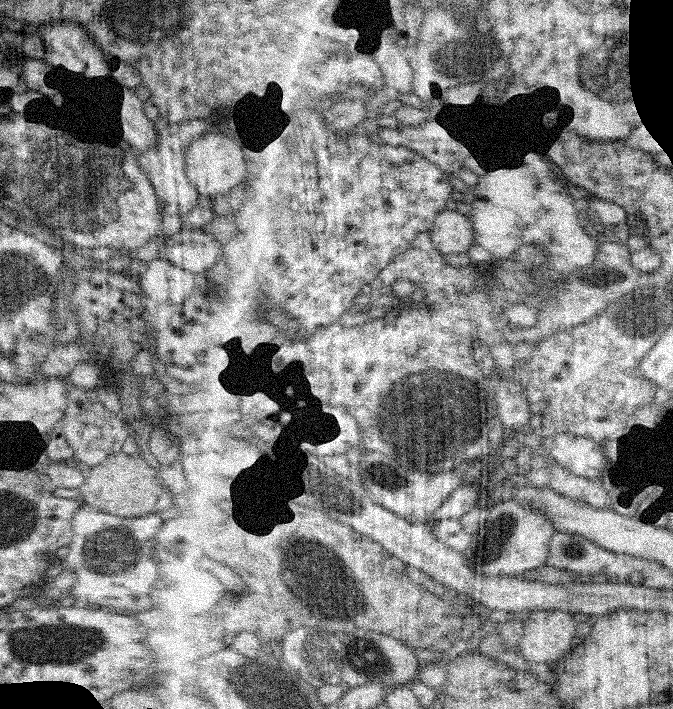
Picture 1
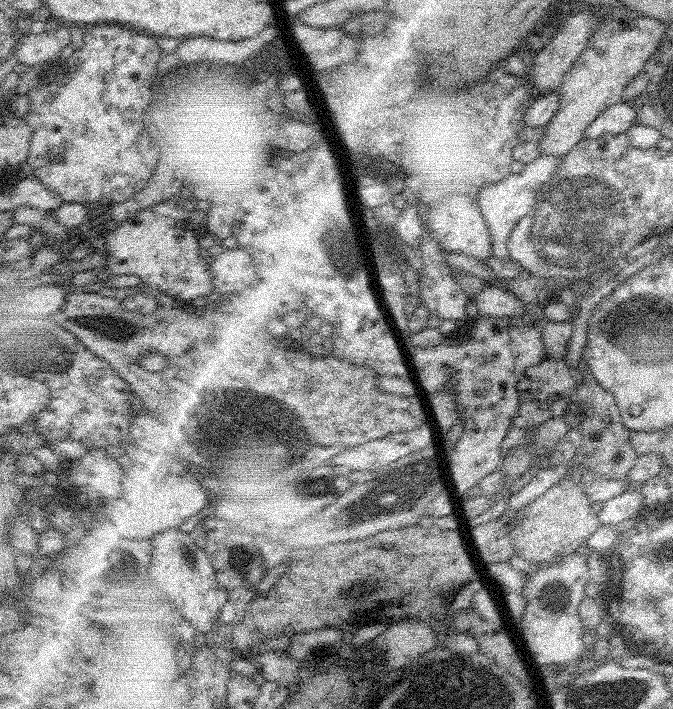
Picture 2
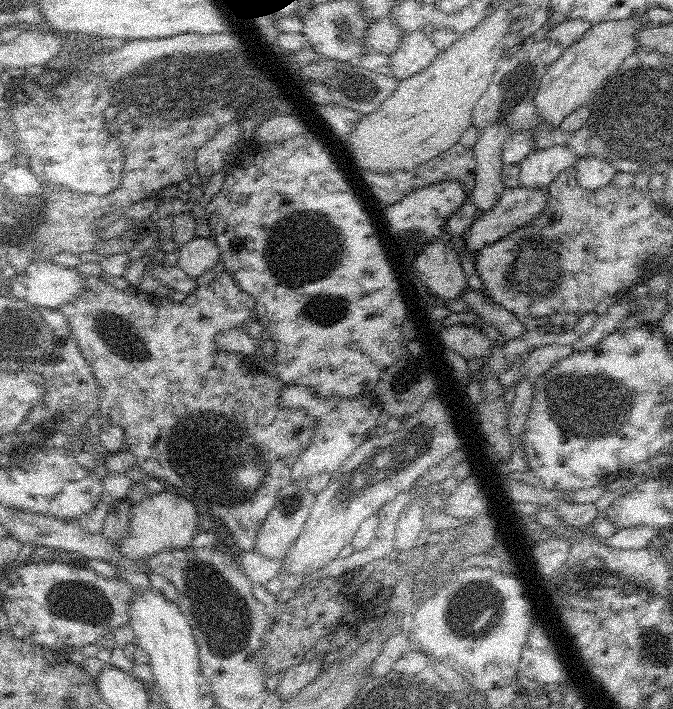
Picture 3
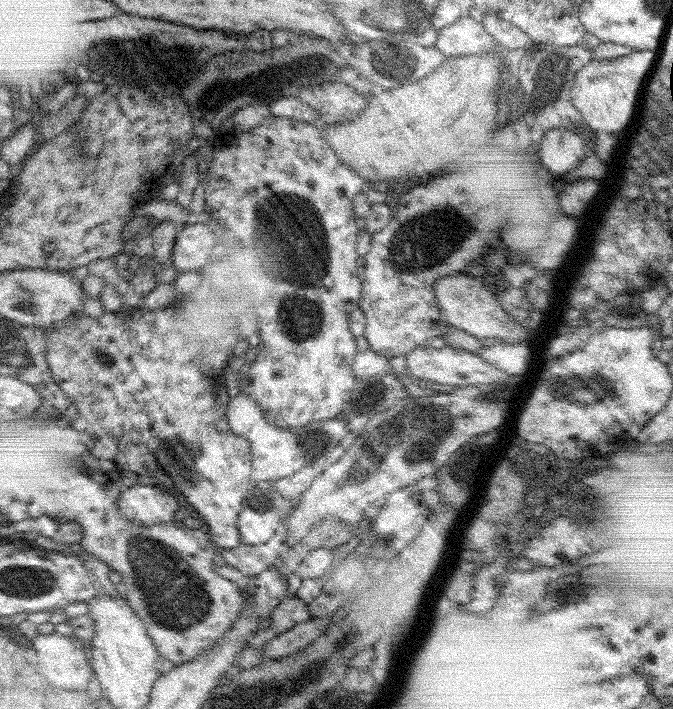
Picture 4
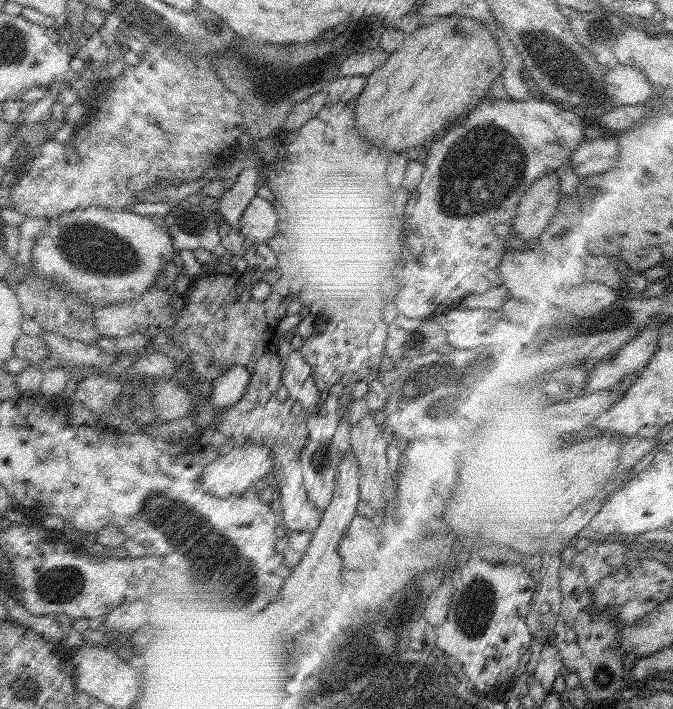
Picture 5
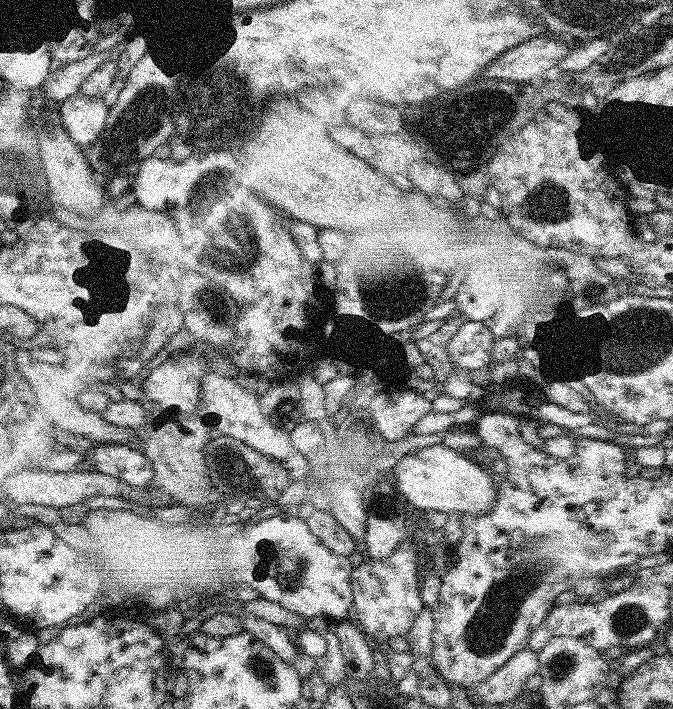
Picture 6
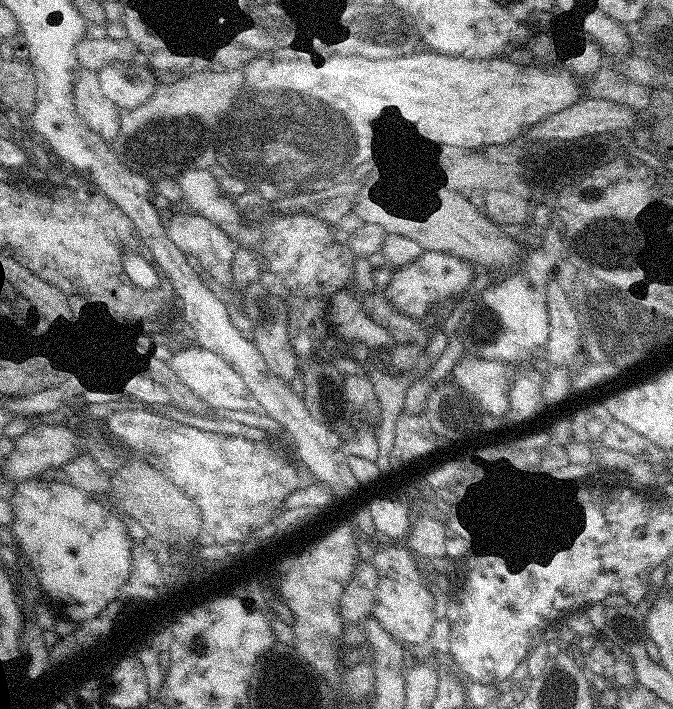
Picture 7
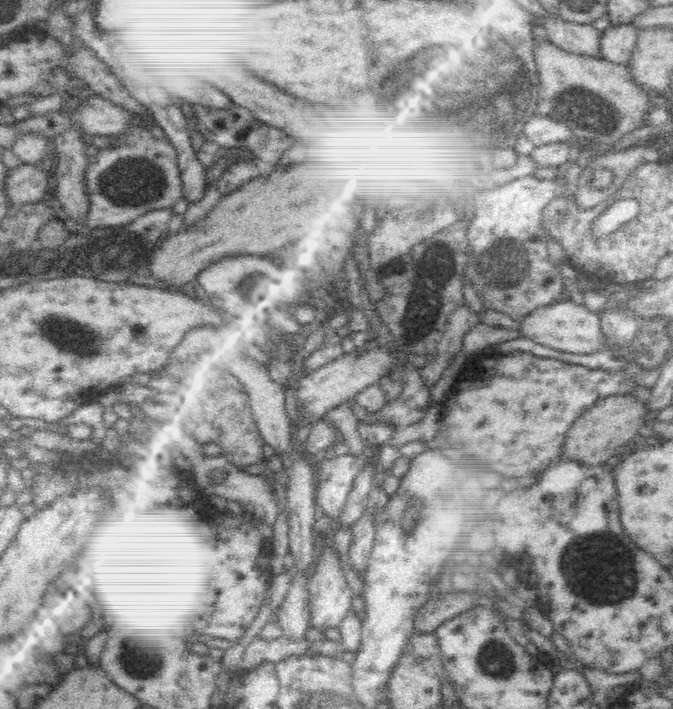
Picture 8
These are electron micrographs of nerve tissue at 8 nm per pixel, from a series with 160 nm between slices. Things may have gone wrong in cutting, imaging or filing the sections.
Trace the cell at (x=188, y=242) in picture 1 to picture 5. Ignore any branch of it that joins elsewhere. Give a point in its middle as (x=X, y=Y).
(x=588, y=299)

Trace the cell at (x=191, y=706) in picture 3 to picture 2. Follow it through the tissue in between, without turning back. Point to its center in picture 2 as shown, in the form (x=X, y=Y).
(x=179, y=566)

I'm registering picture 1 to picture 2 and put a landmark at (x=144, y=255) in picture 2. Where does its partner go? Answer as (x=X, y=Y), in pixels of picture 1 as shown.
(x=530, y=205)

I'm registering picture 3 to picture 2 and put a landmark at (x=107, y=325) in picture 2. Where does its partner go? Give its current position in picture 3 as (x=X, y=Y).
(x=91, y=315)

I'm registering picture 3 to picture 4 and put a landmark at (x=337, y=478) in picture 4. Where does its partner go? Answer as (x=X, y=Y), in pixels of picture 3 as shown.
(x=381, y=451)

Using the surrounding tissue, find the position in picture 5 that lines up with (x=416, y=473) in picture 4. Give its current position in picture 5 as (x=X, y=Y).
(x=437, y=435)

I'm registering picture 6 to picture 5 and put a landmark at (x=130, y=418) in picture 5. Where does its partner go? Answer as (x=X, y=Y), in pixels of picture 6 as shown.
(x=605, y=479)

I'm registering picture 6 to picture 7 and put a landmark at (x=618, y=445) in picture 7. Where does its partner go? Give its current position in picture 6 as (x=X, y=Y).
(x=602, y=433)

